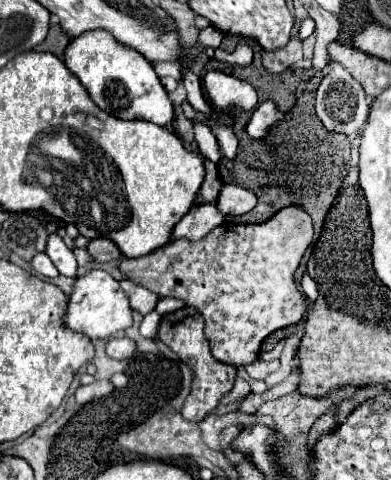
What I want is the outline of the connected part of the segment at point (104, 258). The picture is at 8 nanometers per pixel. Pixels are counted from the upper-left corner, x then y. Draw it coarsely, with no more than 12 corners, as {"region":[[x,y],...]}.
{"region":[[109,238],[91,240],[87,250],[97,262],[121,258]]}

